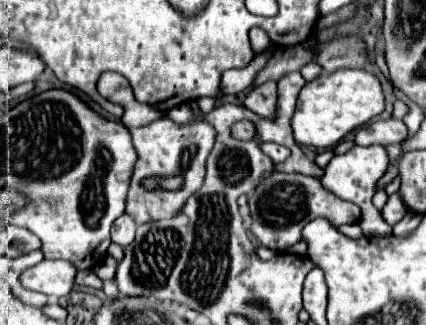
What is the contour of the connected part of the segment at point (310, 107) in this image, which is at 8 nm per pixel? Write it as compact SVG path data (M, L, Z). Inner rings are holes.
M342 68L332 74L304 84L298 94L296 112L292 116L292 132L298 144L316 148L334 148L348 132L366 124L384 110L384 94L378 78L372 72L358 68Z

